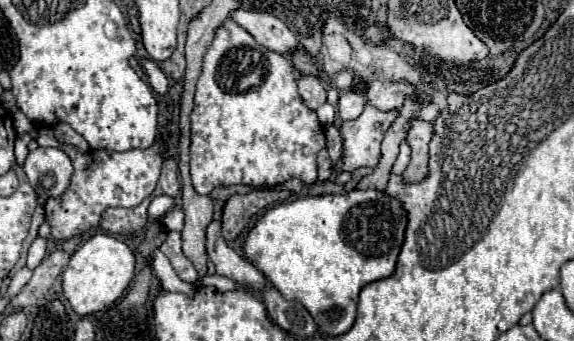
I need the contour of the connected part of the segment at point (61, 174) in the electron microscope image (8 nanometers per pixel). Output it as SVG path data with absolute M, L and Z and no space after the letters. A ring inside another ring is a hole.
M34 148L28 152L24 172L40 196L60 196L72 176L72 162L60 148Z

